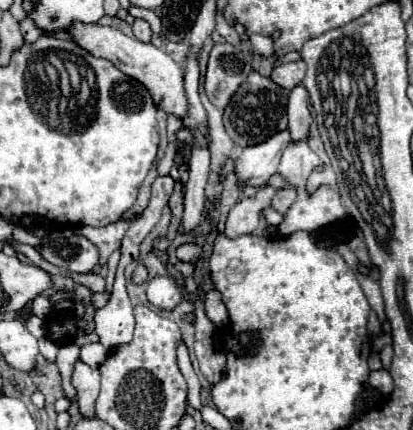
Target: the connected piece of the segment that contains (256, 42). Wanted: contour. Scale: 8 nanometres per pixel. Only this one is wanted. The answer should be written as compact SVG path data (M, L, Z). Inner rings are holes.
M245 30L251 44L253 44L253 50L265 58L269 58L273 54L273 40L269 36L259 36L259 34L251 34L249 30Z

